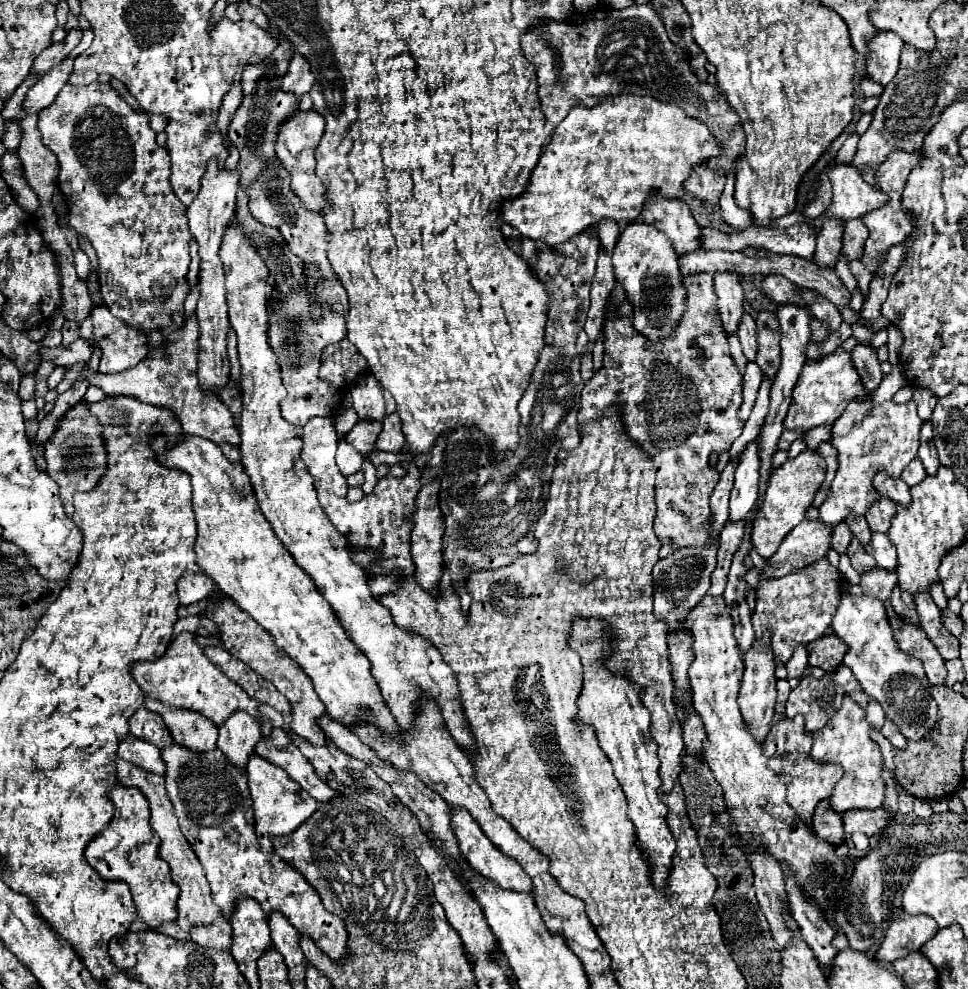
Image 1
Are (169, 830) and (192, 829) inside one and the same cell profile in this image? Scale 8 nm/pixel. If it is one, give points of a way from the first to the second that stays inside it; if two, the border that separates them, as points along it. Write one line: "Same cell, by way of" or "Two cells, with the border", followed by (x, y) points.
Two cells, with the border (163, 775), (165, 787), (178, 817), (182, 834), (190, 843), (200, 864), (202, 864), (211, 893), (213, 893), (212, 898), (218, 905)

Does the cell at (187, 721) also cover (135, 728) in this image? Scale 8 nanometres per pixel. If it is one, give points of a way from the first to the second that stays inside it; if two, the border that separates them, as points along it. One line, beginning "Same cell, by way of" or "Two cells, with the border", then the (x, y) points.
Two cells, with the border (143, 705), (146, 708), (149, 708), (152, 712), (158, 713), (158, 716), (162, 717), (162, 720), (165, 721), (166, 726), (169, 728), (173, 741)

